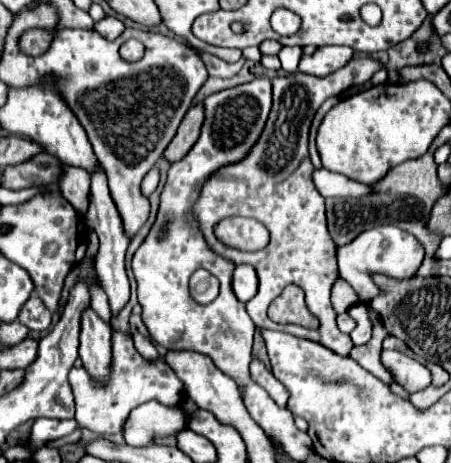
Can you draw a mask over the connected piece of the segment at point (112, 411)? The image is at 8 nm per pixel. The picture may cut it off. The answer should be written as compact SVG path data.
M126 333L112 335L112 373L108 381L96 381L87 371L73 367L68 375L70 387L76 401L76 421L80 427L86 427L98 435L122 433L122 427L130 411L150 399L160 401L162 405L178 405L184 399L184 387L176 373L166 365L164 359L148 363L132 345L132 337Z

